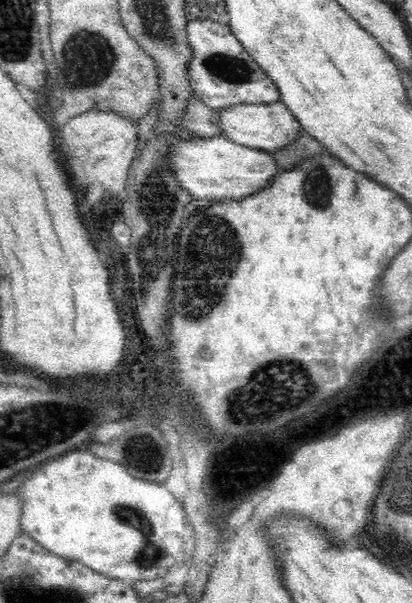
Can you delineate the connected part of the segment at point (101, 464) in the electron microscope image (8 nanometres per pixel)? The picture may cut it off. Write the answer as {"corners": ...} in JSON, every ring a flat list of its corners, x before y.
{"corners":[[77,448,77,450,69,450,67,453,57,456,51,462,41,465,39,470,31,474,31,476,24,475,22,485,16,492,22,500,22,515,20,518,20,526,23,533,28,533,35,542,38,542,43,548,49,550,57,557,65,558,80,562,83,566,92,568,95,572,103,574,103,576,111,577,121,580,127,584,131,584,136,580,154,580,164,577,169,568,173,568,175,564,191,564,191,556,186,552,184,545,185,532,189,526,186,519,186,514,183,511,182,504,175,499,171,492,167,492,165,486,161,486,158,482,145,481,131,476,124,468,117,462,107,459,97,458,91,451,84,448]]}

